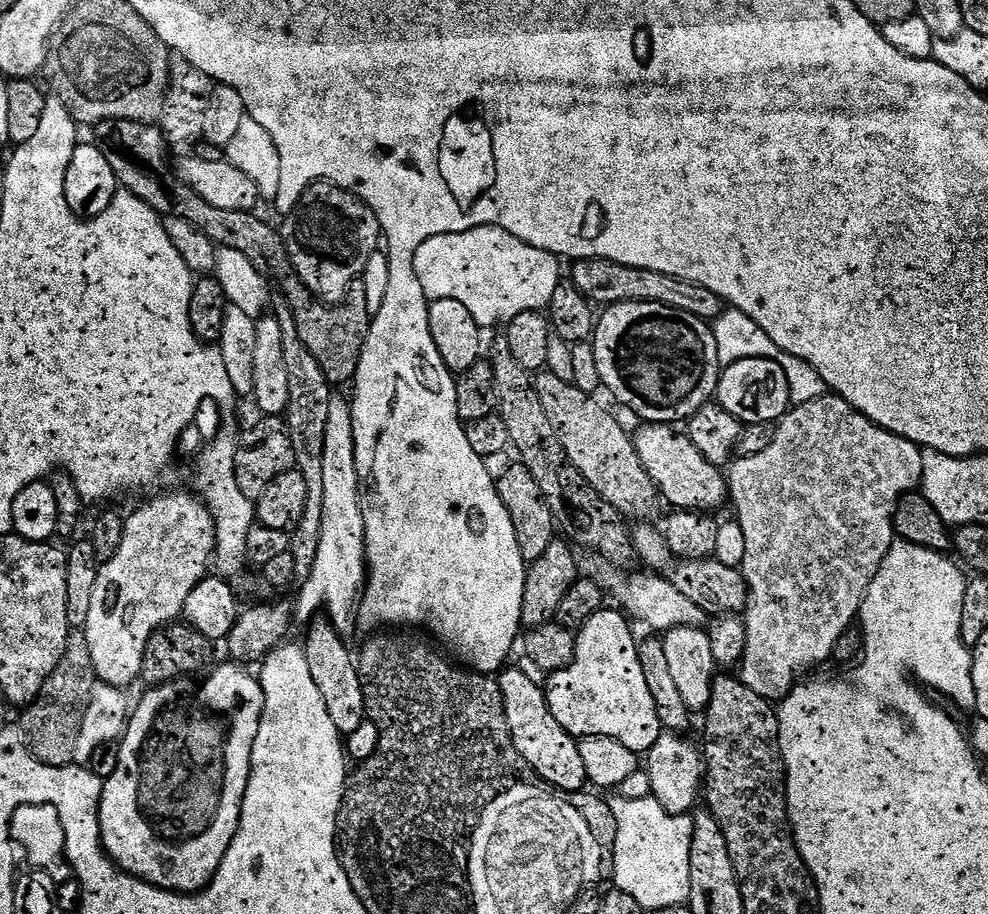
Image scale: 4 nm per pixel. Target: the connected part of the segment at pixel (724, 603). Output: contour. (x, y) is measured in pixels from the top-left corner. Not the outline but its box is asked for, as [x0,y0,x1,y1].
[631,522,748,614]

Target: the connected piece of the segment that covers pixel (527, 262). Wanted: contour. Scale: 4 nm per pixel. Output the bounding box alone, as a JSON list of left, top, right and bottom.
[414,228,562,330]

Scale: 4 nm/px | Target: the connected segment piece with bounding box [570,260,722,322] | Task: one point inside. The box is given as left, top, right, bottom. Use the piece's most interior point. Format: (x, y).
(602, 282)

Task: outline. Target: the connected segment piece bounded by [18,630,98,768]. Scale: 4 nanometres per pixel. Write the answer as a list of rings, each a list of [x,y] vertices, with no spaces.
[[[69,631],[62,662],[54,666],[54,674],[46,678],[38,698],[34,698],[34,702],[21,711],[24,713],[18,721],[24,742],[35,760],[59,768],[67,768],[73,763],[74,750],[78,750],[78,734],[82,734],[82,718],[86,718],[86,706],[90,706],[92,691],[97,683],[90,646],[83,631]]]

